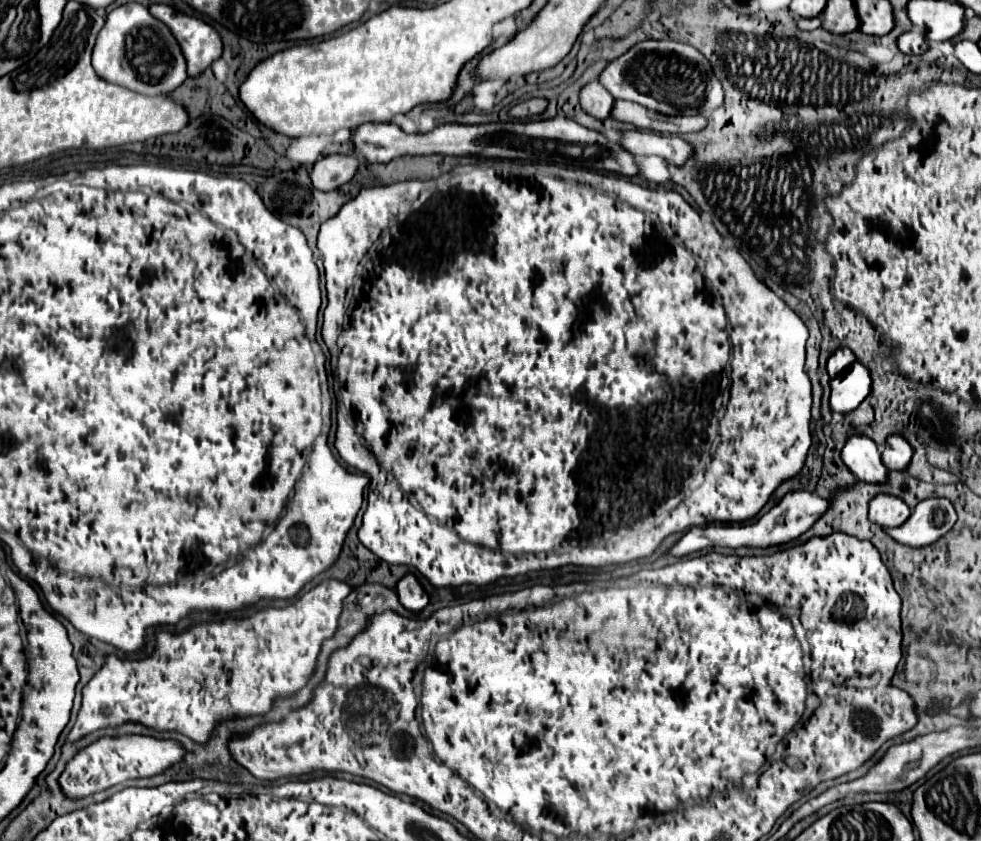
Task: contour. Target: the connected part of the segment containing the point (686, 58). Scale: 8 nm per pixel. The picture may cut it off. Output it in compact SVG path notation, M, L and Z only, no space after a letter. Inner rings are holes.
M670 39L642 41L634 45L628 53L608 63L608 67L600 75L600 83L592 81L580 91L580 105L588 115L592 115L598 121L604 121L612 113L612 117L622 123L630 123L638 129L646 129L654 133L682 135L682 133L702 131L708 123L704 115L712 113L724 103L722 83L714 75L710 61L692 45ZM600 83L616 99L624 99L624 101L616 101L614 105L614 97ZM646 107L658 111L658 115L652 117L652 113ZM668 115L696 115L696 117L668 117Z

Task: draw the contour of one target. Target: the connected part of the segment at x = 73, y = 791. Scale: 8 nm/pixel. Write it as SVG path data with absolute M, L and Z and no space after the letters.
M130 735L130 737L102 737L90 747L82 749L64 769L60 785L68 797L88 797L92 793L104 791L112 785L124 783L128 779L152 777L178 763L184 757L184 749L176 741L162 741L154 737Z

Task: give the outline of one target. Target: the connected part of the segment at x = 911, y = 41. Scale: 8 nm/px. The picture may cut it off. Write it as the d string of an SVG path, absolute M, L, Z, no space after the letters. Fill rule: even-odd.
M914 27L912 31L900 35L898 39L898 47L904 51L904 53L914 53L914 55L922 55L924 51L928 51L928 39L926 39L926 33L920 29L920 27Z

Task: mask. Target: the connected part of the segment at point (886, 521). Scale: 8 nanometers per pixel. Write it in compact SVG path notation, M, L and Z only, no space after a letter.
M876 495L870 501L868 519L880 527L900 527L910 517L908 505L894 495Z

